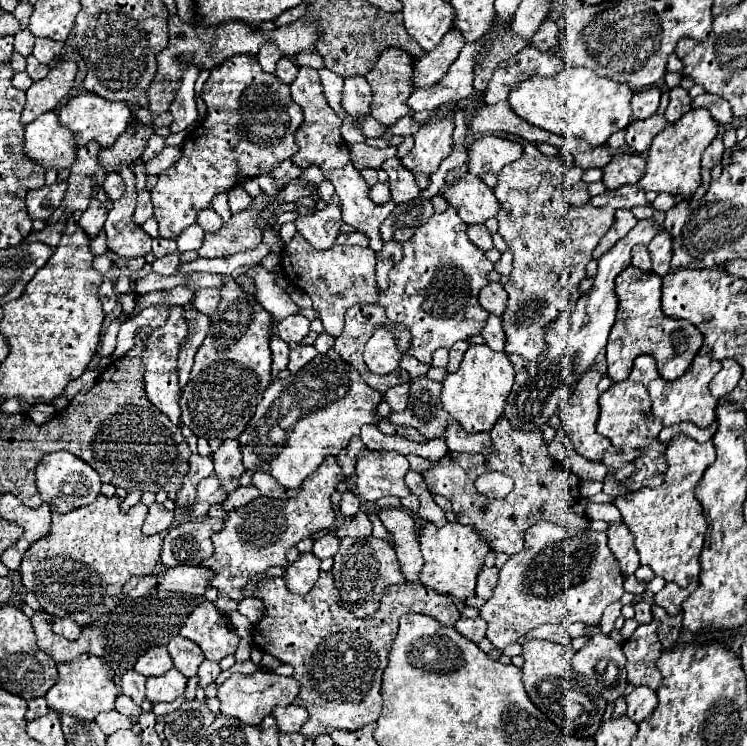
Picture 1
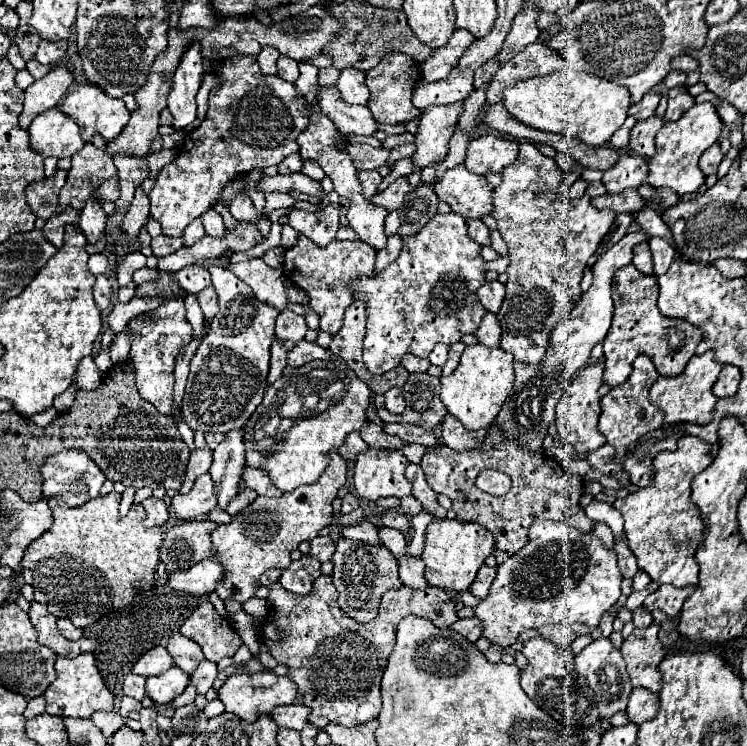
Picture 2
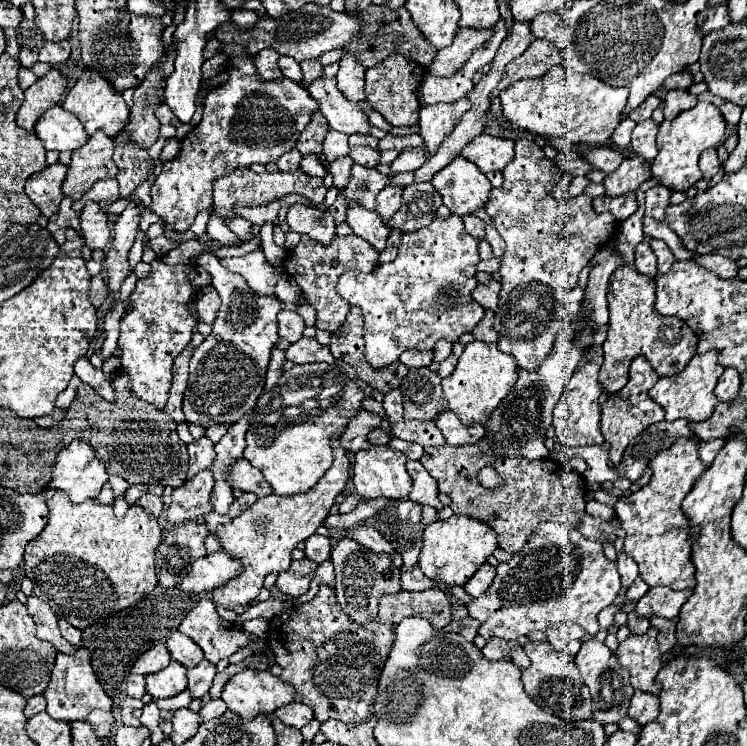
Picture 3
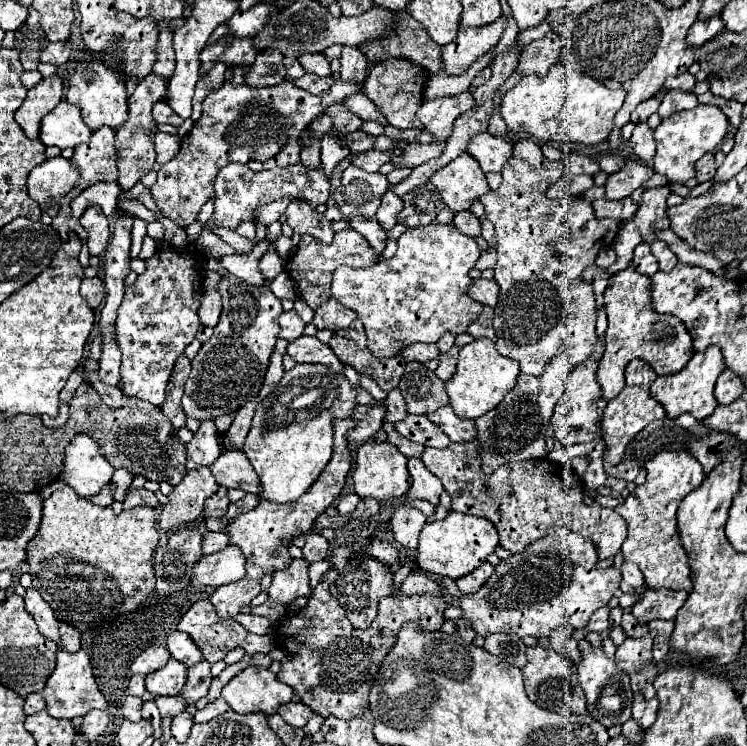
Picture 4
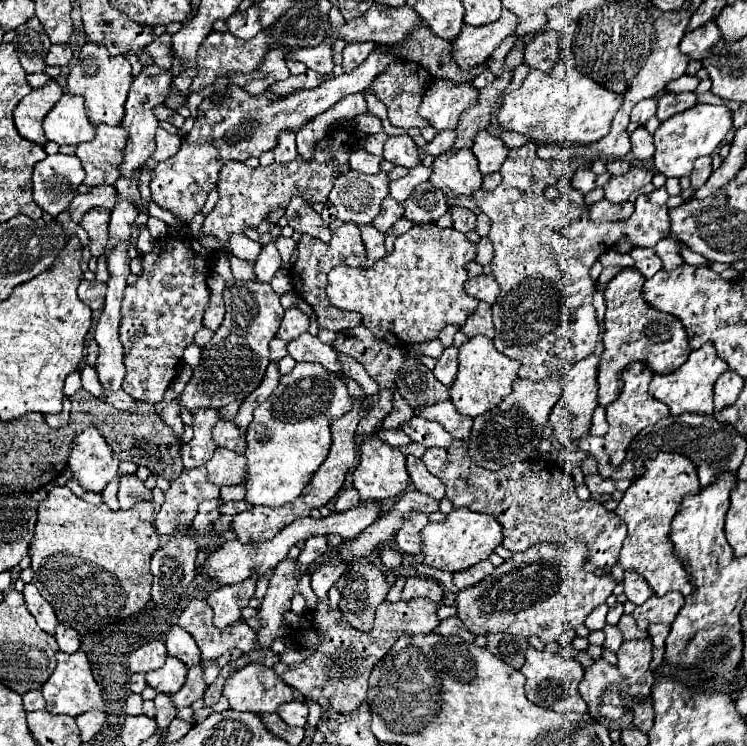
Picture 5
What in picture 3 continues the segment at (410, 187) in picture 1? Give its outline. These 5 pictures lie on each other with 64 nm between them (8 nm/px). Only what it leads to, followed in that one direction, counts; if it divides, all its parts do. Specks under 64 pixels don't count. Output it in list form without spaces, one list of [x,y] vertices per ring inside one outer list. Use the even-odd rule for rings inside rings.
[[[388,186],[384,188],[378,198],[376,198],[378,206],[376,206],[376,212],[378,216],[388,224],[390,218],[398,212],[398,208],[402,206],[402,186]]]

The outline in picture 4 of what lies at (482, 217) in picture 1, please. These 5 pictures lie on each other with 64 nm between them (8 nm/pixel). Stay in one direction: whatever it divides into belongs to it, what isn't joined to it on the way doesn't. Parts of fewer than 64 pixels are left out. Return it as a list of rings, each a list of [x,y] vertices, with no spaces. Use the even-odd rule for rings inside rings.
[[[468,152],[460,154],[444,168],[434,172],[430,176],[430,182],[442,194],[444,204],[454,212],[468,210],[474,200],[488,192],[486,176],[480,172],[480,166]]]

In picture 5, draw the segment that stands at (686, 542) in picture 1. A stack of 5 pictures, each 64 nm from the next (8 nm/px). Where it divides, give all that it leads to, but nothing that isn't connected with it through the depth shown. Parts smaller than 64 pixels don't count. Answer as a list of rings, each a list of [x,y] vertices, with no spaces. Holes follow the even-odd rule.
[[[660,452],[654,460],[648,460],[644,474],[630,484],[618,502],[618,508],[614,510],[628,526],[628,536],[620,550],[620,566],[626,572],[638,572],[650,584],[656,596],[666,596],[668,592],[680,592],[688,596],[692,592],[688,576],[680,560],[676,560],[672,542],[668,540],[670,522],[676,516],[682,500],[692,492],[700,492],[696,468],[692,468],[692,462],[680,454]]]

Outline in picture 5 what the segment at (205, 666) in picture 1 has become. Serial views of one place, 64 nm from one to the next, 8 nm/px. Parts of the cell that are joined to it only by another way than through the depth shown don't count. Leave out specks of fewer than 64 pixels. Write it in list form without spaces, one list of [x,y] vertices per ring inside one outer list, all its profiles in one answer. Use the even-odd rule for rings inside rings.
[[[194,666],[194,668],[188,668],[188,676],[186,676],[186,684],[174,692],[170,698],[172,698],[172,704],[174,708],[184,708],[184,706],[190,706],[194,700],[202,698],[204,696],[204,690],[206,690],[206,684],[204,684],[204,678],[202,678],[202,668],[200,666]]]

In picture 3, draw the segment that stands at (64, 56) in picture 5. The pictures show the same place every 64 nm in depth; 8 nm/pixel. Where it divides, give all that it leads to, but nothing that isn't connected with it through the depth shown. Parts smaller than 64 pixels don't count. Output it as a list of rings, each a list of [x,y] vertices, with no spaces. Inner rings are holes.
[[[68,40],[58,42],[58,44],[46,42],[46,44],[42,46],[42,50],[40,50],[38,60],[40,60],[40,62],[48,62],[48,64],[52,64],[52,66],[58,66],[58,64],[66,62],[68,56],[70,56],[70,44],[68,44]]]

